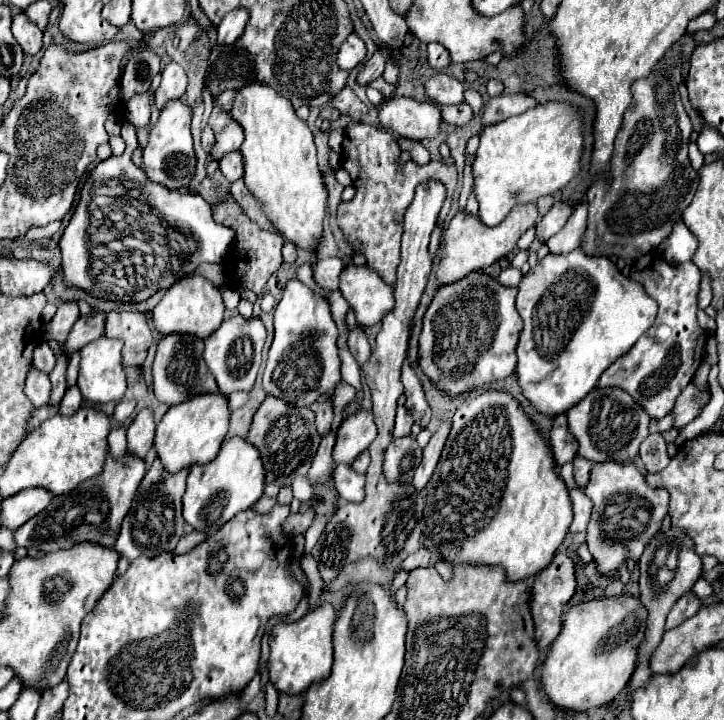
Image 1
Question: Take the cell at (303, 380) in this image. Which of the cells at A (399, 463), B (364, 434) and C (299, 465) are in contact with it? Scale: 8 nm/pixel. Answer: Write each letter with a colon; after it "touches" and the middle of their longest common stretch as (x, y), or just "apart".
A: apart
B: apart
C: touches (285, 402)

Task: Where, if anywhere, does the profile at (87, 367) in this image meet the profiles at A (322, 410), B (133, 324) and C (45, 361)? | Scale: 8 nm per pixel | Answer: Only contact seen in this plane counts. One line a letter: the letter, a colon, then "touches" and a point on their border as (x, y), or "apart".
A: apart
B: touches (121, 348)
C: apart

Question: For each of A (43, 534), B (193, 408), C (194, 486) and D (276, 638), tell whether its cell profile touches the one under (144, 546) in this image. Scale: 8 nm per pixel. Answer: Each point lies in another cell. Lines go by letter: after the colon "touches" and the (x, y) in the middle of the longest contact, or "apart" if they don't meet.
A: touches (129, 509)
B: touches (167, 470)
C: touches (182, 495)
D: apart

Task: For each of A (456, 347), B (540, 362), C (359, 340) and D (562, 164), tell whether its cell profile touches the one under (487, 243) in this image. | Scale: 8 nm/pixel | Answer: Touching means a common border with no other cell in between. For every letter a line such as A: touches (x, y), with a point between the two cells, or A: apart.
A: touches (462, 277)
B: apart
C: apart
D: touches (505, 216)

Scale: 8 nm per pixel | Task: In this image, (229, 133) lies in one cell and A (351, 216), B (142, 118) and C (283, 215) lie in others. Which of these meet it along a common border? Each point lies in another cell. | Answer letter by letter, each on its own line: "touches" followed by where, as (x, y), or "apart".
A: apart
B: apart
C: touches (241, 127)

